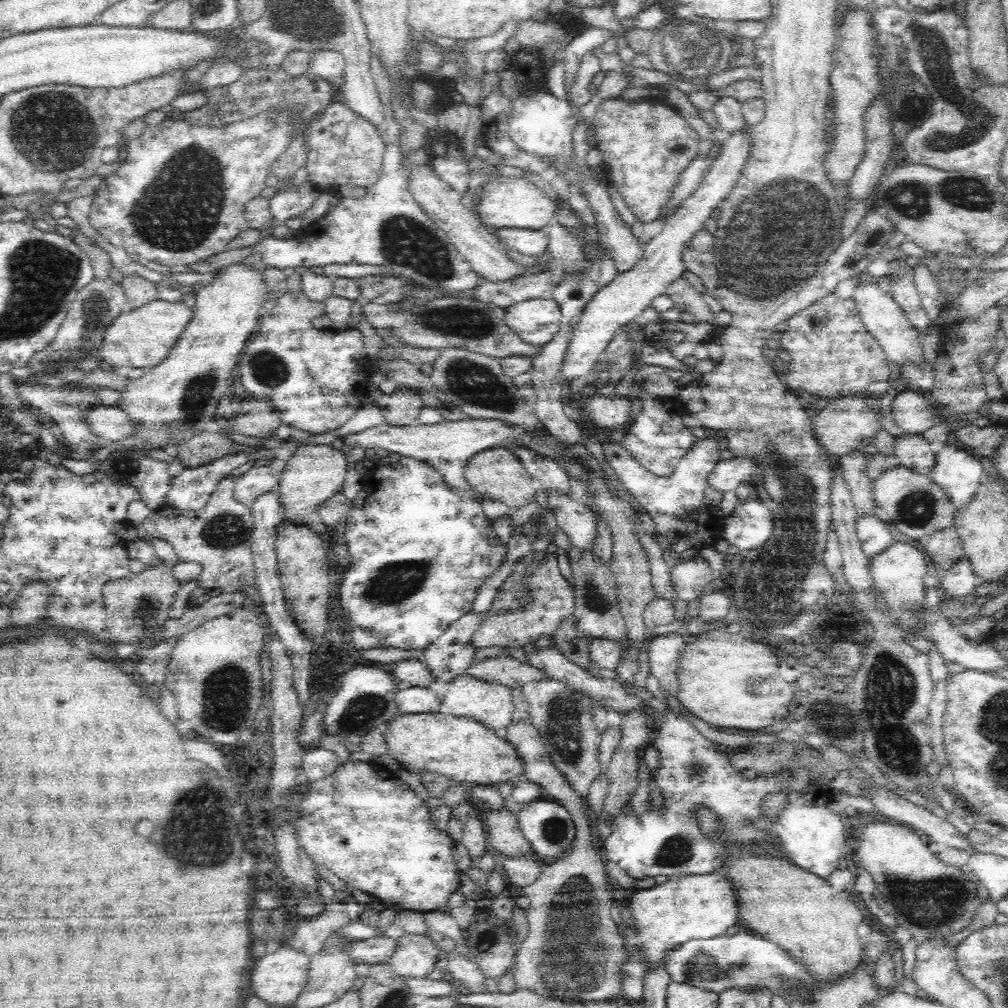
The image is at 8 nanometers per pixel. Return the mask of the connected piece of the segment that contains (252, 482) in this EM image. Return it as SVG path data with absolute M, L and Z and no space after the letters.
M268 465L251 467L235 480L233 495L238 502L250 507L257 496L277 486Z

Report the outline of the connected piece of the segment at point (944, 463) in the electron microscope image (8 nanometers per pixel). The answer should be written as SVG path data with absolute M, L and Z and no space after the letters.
M941 444L936 446L936 464L932 468L931 478L947 493L955 512L966 508L972 502L974 494L978 492L978 488L980 488L986 475L980 459L968 450L961 448L959 445Z

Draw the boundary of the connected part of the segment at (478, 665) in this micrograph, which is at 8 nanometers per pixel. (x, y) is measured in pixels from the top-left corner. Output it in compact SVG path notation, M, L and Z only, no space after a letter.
M506 655L474 662L467 673L476 680L520 688L527 682L548 679L544 671Z

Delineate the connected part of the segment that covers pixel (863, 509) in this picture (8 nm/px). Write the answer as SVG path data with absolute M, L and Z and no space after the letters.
M856 449L853 456L836 460L837 467L845 478L850 489L854 510L858 516L863 514L874 515L876 503L873 498L873 483L867 475L868 461L862 456L862 450Z

